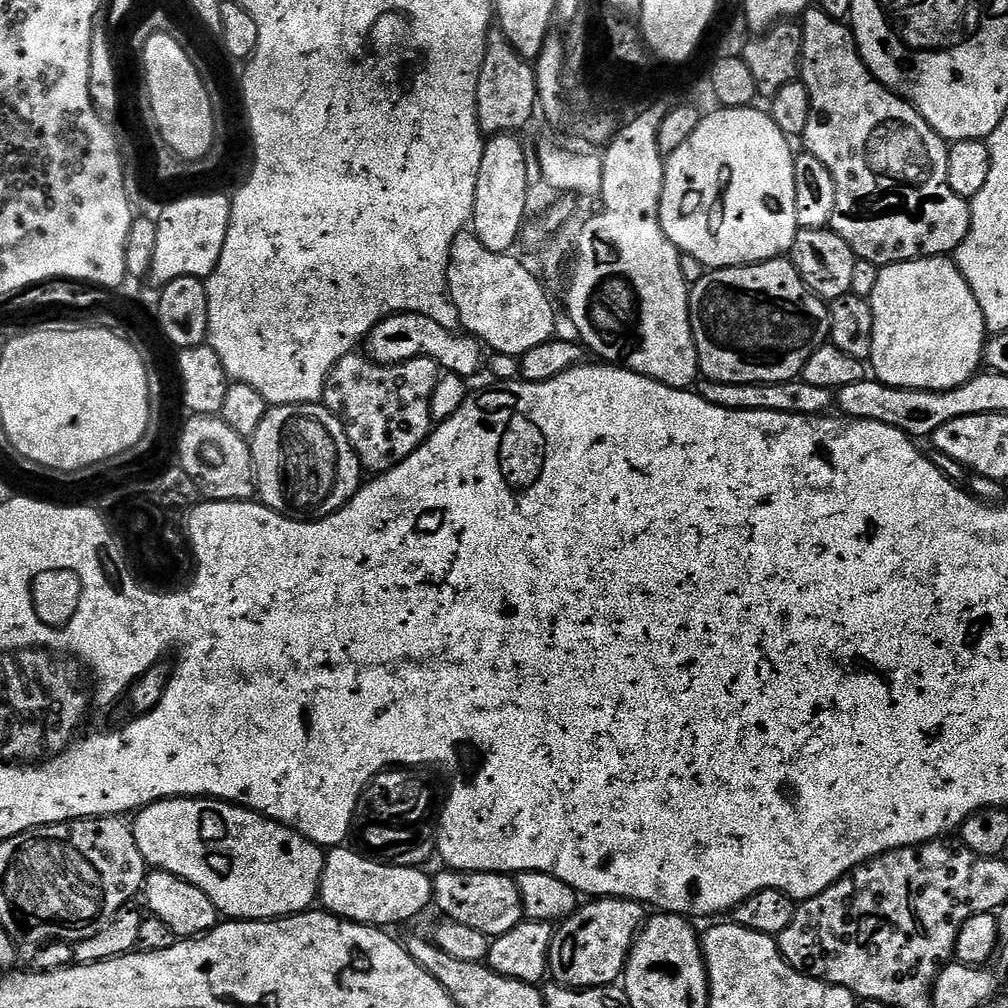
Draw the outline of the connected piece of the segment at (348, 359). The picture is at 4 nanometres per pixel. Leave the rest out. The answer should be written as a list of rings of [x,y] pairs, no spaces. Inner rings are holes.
[[[349,354],[336,363],[324,384],[323,403],[339,416],[365,473],[388,472],[428,439],[434,427],[428,403],[441,375],[435,362],[421,356],[401,364],[377,364],[367,355]]]

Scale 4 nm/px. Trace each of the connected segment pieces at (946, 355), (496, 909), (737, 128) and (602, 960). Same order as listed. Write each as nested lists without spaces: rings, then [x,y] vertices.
[[[923,256],[921,260],[883,265],[870,303],[874,314],[874,346],[870,368],[876,371],[873,372],[875,379],[886,386],[913,388],[923,392],[950,391],[981,371],[990,333],[984,325],[982,306],[978,306],[978,298],[974,298],[974,290],[970,290],[955,259],[948,256]]]
[[[448,868],[435,873],[432,881],[434,908],[445,912],[445,917],[473,930],[482,930],[490,938],[495,938],[514,930],[514,926],[523,924],[526,917],[522,906],[522,894],[515,879],[502,872],[459,872]]]
[[[749,106],[746,108],[721,108],[717,107],[716,112],[701,115],[700,125],[694,130],[694,134],[690,134],[690,138],[686,138],[686,142],[682,142],[682,146],[678,146],[678,150],[667,153],[664,161],[664,185],[662,186],[662,202],[660,203],[660,221],[662,222],[662,230],[666,234],[666,238],[670,238],[670,242],[674,247],[680,249],[683,255],[690,258],[698,258],[698,262],[702,262],[705,269],[715,270],[718,268],[741,268],[744,264],[761,264],[767,260],[775,260],[783,257],[785,254],[791,253],[792,244],[796,241],[797,226],[794,218],[794,162],[796,156],[790,145],[789,137],[782,134],[782,130],[778,130],[778,126],[774,123],[771,115],[767,111],[759,112],[759,107]]]
[[[596,898],[585,908],[584,905],[577,907],[573,916],[553,931],[548,955],[551,979],[569,990],[615,985],[623,977],[632,943],[645,919],[645,905],[637,900]]]

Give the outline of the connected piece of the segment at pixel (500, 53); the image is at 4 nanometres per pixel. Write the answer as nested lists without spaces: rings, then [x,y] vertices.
[[[499,30],[488,34],[488,49],[484,51],[484,61],[478,78],[476,109],[480,131],[488,138],[520,134],[531,122],[532,115],[538,112],[535,67],[516,53]]]

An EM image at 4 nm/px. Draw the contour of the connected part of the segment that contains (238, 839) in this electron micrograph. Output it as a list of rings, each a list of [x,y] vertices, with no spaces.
[[[177,798],[175,800],[158,800],[154,804],[147,804],[135,813],[130,827],[134,834],[134,842],[138,842],[138,850],[142,850],[142,858],[145,865],[161,872],[169,872],[202,890],[210,902],[214,902],[217,913],[228,920],[283,920],[285,916],[299,916],[307,912],[317,903],[320,894],[320,879],[324,869],[325,849],[308,840],[300,832],[279,824],[276,820],[270,820],[267,816],[261,816],[258,812],[252,812],[248,808],[242,808],[238,804],[229,804],[227,800],[213,800],[211,798]]]

